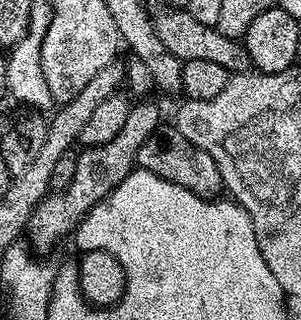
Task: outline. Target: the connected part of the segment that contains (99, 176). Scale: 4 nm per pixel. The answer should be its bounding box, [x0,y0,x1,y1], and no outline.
[26,102,162,254]

